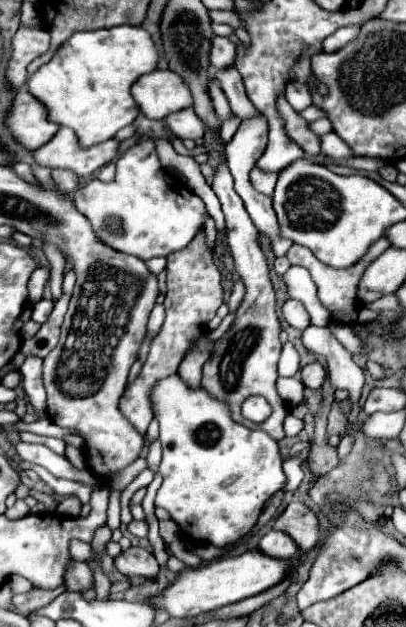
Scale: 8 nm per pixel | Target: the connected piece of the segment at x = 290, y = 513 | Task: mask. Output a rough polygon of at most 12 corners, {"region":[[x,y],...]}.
{"region":[[291,502],[273,528],[291,534],[299,548],[321,540],[315,512]]}

